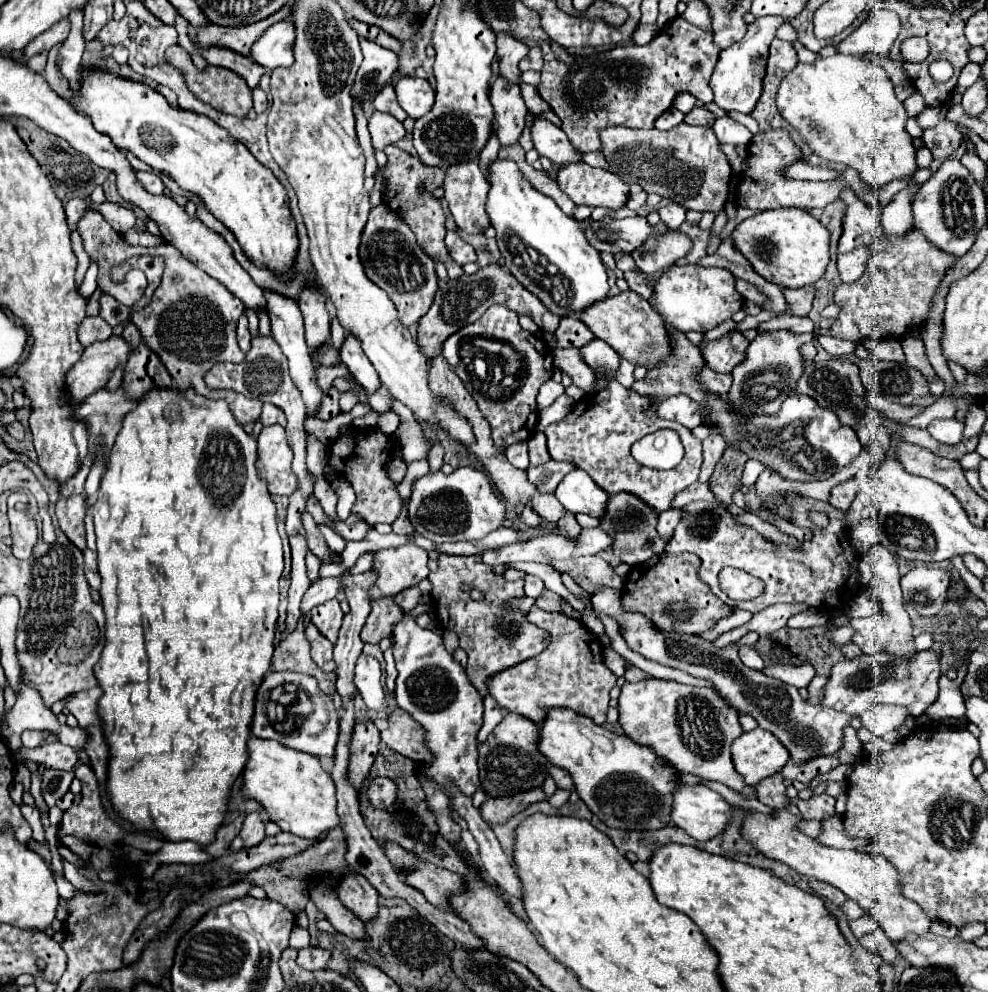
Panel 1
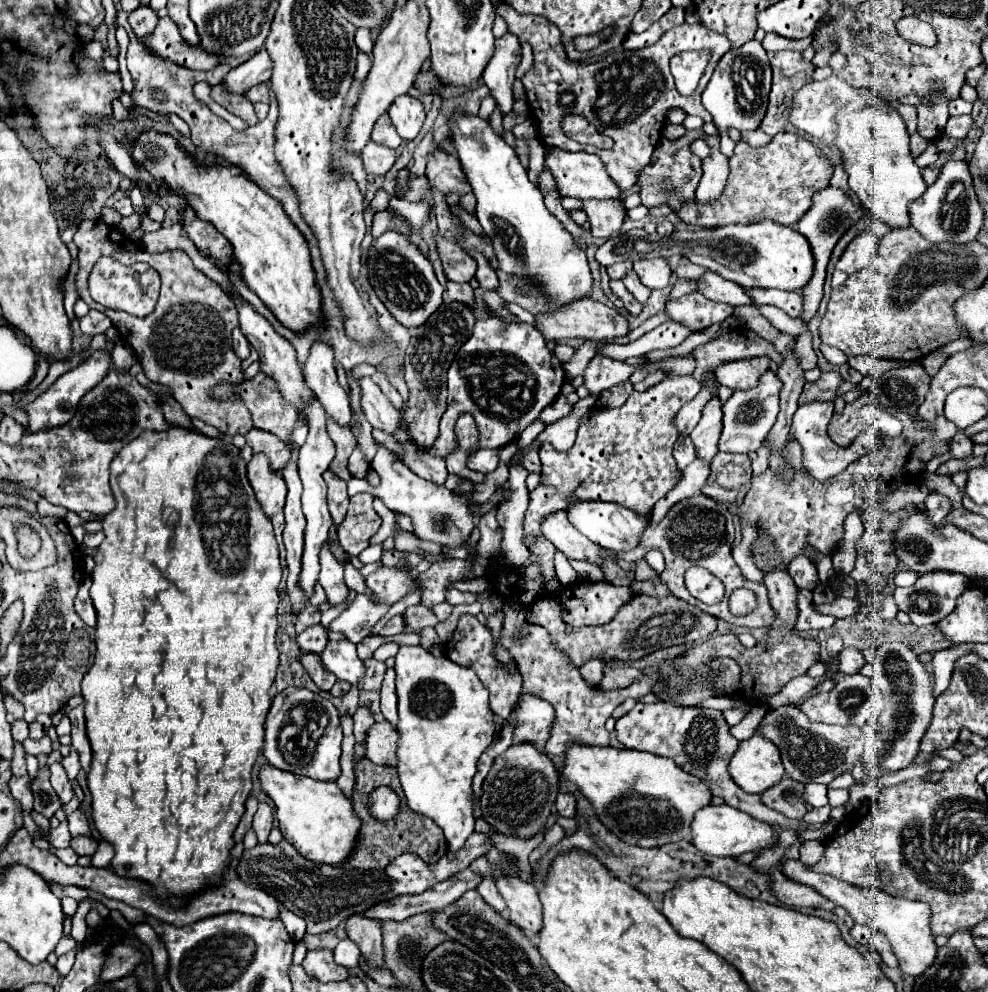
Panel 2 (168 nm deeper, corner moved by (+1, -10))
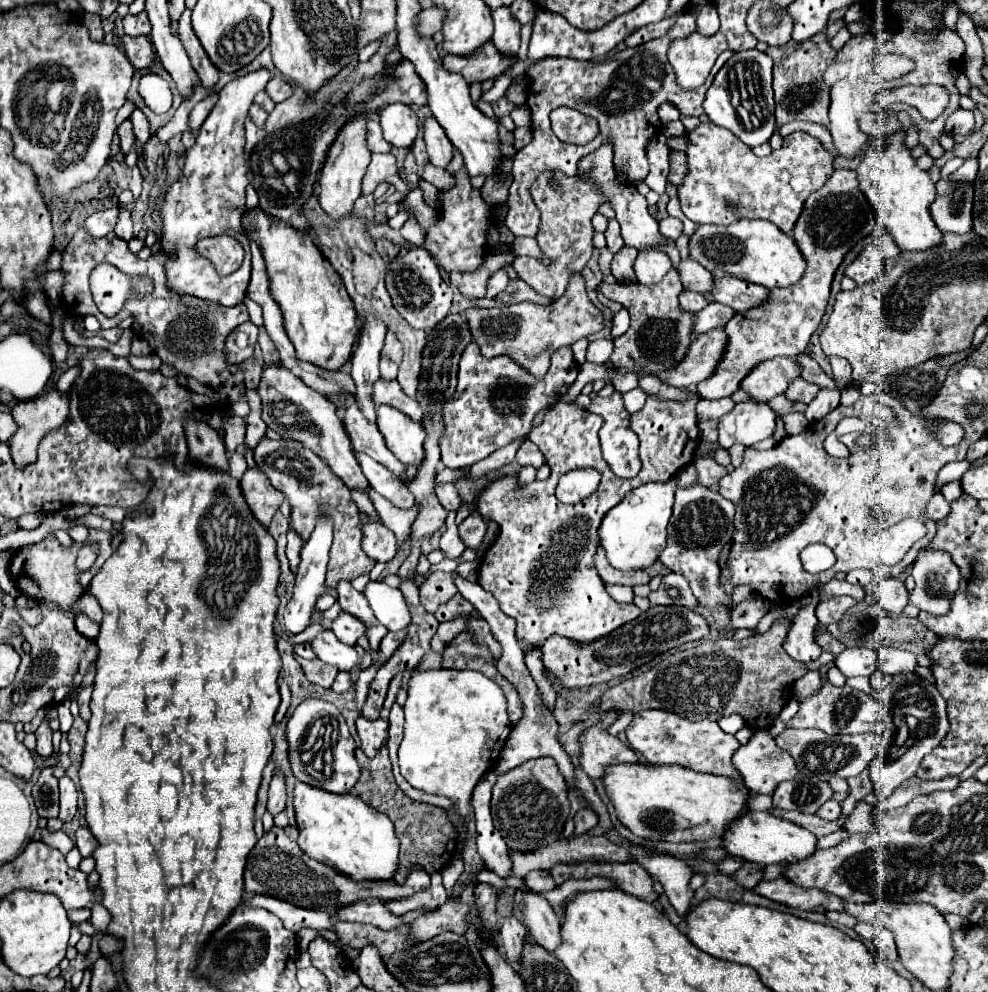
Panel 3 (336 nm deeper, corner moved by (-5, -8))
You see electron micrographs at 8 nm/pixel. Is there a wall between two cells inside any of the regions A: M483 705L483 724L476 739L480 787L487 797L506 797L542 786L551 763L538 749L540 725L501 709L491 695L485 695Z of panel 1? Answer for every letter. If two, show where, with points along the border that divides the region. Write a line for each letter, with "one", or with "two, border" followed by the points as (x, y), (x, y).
A: two, border (504, 710), (498, 724), (483, 741), (478, 743)

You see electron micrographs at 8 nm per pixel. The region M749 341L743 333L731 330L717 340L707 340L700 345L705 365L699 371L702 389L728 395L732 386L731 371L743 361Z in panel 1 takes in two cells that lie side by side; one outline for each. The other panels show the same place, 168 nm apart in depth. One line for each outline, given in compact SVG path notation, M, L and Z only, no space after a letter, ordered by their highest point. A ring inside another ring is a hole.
M731 330L717 340L707 340L700 345L705 365L718 373L730 374L743 361L749 341L743 333Z
M703 365L698 374L698 381L702 389L715 391L718 394L728 395L728 390L732 386L732 377L730 374L718 373L709 366Z

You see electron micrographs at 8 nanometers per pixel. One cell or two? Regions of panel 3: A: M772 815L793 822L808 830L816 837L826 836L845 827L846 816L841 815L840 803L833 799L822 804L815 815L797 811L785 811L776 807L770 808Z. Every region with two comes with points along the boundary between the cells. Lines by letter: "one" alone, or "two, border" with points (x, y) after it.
A: two, border (814, 815), (827, 820), (834, 820), (841, 815)

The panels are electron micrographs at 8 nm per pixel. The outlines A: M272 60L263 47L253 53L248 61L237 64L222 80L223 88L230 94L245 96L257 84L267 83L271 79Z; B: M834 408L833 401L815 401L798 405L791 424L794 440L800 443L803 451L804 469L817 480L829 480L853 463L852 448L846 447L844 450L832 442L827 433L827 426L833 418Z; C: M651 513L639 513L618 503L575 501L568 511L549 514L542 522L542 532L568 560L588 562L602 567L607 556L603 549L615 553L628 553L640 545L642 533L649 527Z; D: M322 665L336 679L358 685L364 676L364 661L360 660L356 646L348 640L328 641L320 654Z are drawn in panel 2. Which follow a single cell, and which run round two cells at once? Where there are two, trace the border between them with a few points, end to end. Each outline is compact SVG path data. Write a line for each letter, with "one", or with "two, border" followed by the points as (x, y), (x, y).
A: one
B: one
C: two, border (567, 511), (567, 519), (602, 549)
D: one

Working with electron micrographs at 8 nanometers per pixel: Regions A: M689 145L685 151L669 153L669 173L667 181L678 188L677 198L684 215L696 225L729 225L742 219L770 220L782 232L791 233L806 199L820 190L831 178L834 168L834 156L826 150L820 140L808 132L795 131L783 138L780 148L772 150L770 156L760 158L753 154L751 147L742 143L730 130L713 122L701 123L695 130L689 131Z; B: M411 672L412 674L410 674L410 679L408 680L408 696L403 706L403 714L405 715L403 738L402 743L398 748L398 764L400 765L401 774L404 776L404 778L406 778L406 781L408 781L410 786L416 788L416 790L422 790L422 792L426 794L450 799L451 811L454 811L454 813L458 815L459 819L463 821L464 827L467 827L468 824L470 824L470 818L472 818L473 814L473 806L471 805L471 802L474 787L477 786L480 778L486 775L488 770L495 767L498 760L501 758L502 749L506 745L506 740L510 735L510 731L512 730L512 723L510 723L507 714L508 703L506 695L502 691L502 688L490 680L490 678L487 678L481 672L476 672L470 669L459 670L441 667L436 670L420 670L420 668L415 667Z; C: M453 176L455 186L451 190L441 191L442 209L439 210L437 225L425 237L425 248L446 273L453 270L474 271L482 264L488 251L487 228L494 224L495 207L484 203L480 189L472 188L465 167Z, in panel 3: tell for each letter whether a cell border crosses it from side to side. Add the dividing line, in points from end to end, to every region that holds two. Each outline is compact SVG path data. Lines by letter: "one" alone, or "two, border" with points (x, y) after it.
A: two, border (685, 150), (687, 157), (686, 175), (678, 189)
B: one
C: one

